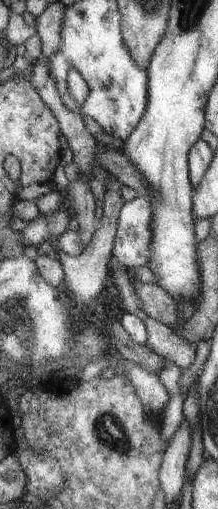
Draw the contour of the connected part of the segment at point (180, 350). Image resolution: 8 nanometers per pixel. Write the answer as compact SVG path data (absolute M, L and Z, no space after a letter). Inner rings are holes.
M148 316L144 319L144 324L148 333L146 345L151 346L159 356L177 364L182 370L195 362L196 348L189 342L183 342L175 334L175 329Z

